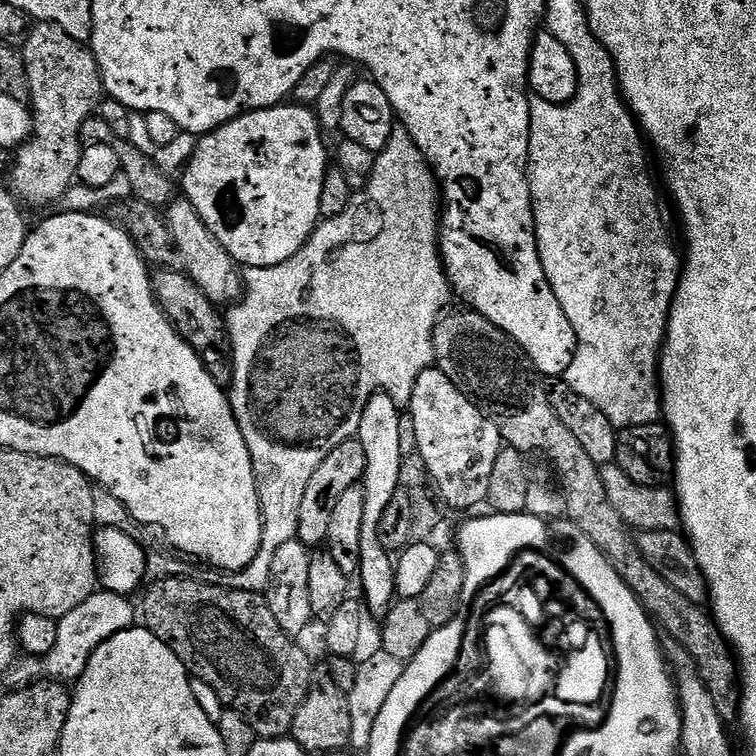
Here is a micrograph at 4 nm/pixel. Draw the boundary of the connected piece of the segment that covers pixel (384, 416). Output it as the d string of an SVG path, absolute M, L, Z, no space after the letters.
M377 392L370 398L366 410L362 410L362 422L358 433L362 450L366 450L366 470L362 481L366 490L366 514L362 517L362 562L358 581L360 580L361 586L364 587L362 598L367 609L377 618L387 616L388 609L397 599L394 560L380 541L380 523L382 514L386 514L390 498L394 498L396 491L401 488L399 468L402 457L398 446L398 422L401 415L401 405L396 404L394 398L390 398L385 392Z

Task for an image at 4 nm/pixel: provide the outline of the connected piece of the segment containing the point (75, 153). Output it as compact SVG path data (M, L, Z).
M40 22L29 31L26 39L22 44L22 55L24 58L24 69L26 70L26 78L28 79L28 100L30 101L31 111L34 113L32 121L32 135L30 142L25 142L15 149L14 156L16 161L12 164L12 184L10 183L11 191L14 193L17 200L28 204L32 208L44 208L47 204L52 204L55 200L60 200L68 192L68 187L74 184L76 180L76 171L78 170L78 158L80 157L80 149L82 141L80 139L80 131L82 130L82 122L86 122L99 109L101 100L105 99L104 80L100 76L100 67L92 54L91 47L85 46L81 41L70 38L70 34L66 34L66 30L62 30L62 26Z

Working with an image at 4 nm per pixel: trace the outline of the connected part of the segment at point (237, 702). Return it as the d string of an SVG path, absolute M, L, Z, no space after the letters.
M164 576L156 578L152 585L147 585L148 593L144 596L142 624L148 628L166 646L178 654L182 666L186 666L188 675L193 680L206 682L214 694L224 703L225 709L242 714L246 722L262 740L279 740L292 731L294 714L298 706L312 689L312 660L296 645L297 641L278 626L278 618L268 605L267 595L250 590L220 588L215 582L199 584L188 576Z

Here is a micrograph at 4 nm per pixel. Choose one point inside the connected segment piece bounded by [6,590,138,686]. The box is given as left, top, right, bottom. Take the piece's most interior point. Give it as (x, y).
(104, 614)

